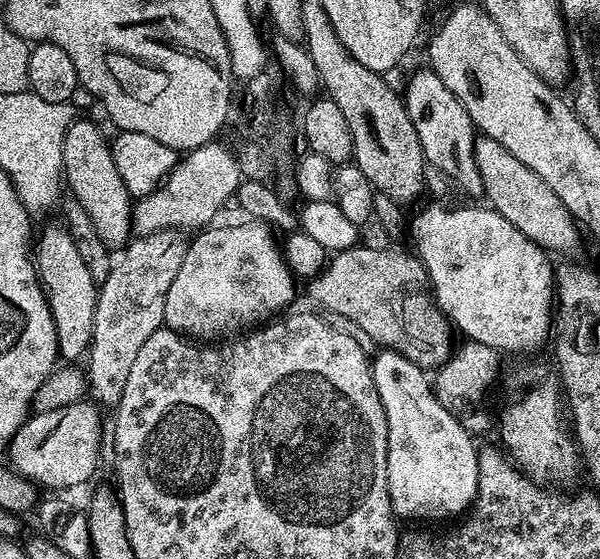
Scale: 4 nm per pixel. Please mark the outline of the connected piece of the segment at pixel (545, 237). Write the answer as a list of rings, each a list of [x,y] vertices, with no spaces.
[[[480,135],[475,142],[475,158],[477,160],[477,171],[481,174],[481,186],[486,203],[494,208],[505,222],[513,222],[525,238],[529,238],[534,244],[548,253],[575,252],[579,248],[580,225],[574,216],[569,214],[565,202],[525,166],[525,162],[517,162],[501,142],[493,138]]]

